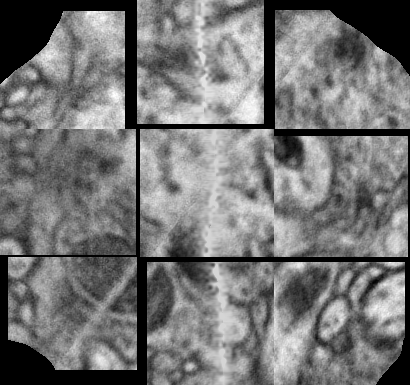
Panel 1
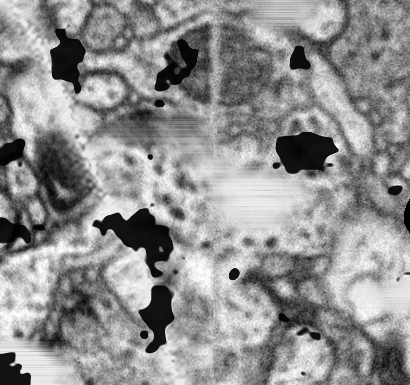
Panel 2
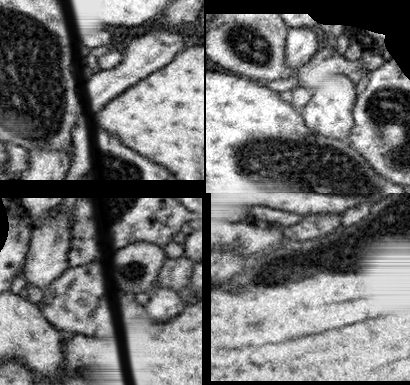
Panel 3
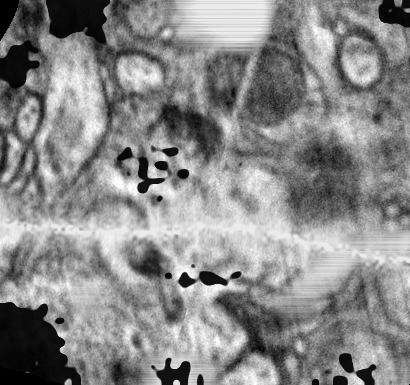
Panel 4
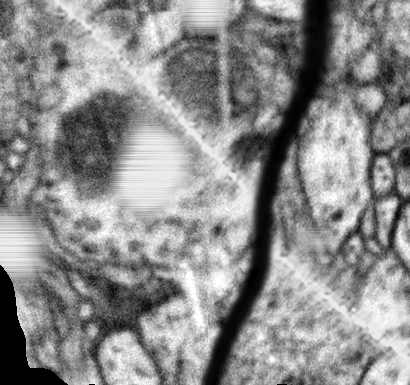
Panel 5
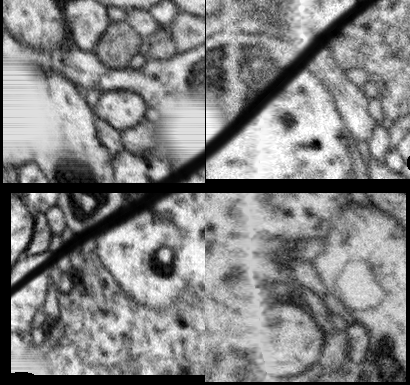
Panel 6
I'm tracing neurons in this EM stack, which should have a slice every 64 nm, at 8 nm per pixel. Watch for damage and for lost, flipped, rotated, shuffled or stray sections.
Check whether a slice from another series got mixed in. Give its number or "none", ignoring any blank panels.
3

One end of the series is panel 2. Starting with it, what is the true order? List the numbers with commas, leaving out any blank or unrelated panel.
2, 6, 1, 4, 5

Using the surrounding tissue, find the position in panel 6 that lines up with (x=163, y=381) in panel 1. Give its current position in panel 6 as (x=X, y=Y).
(x=150, y=34)

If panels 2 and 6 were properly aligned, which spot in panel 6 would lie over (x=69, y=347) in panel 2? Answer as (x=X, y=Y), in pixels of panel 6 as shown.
(x=69, y=330)

